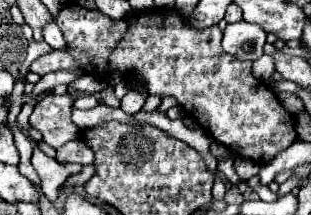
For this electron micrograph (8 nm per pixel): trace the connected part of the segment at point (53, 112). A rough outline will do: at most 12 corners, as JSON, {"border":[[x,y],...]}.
{"border":[[50,94],[30,124],[52,148],[78,138],[70,120],[74,98]]}

